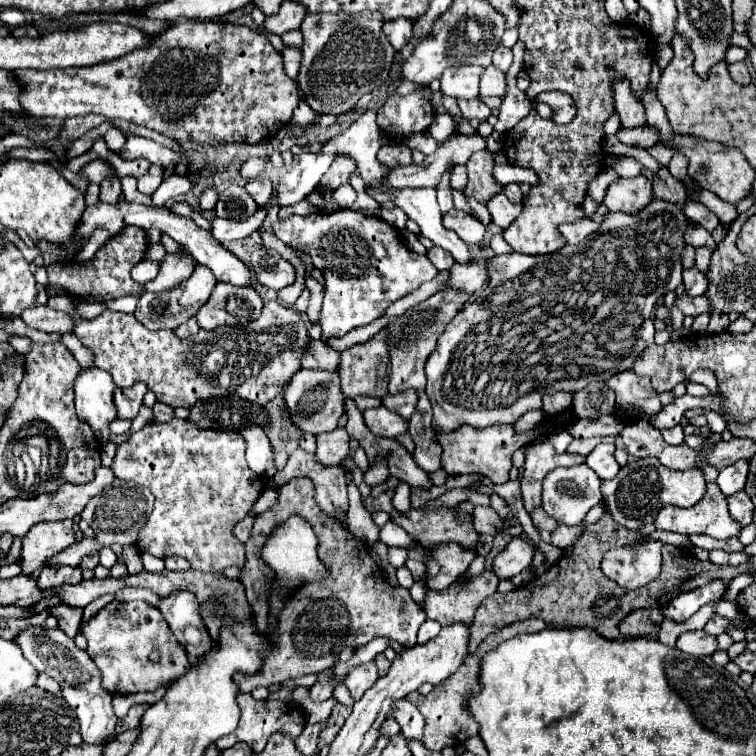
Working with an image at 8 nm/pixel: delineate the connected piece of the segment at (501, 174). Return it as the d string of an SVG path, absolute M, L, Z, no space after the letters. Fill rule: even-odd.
M495 164L493 178L503 186L510 183L537 184L539 182L539 178L533 170L519 168L519 166L513 166L513 164Z

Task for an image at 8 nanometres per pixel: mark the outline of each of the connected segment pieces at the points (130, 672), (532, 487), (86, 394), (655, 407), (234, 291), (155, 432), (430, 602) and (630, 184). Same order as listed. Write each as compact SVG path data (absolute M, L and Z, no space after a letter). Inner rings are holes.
M111 602L95 618L91 618L83 630L87 636L87 654L91 654L93 662L103 674L103 688L111 694L135 694L135 692L155 692L159 686L179 678L187 672L187 652L181 652L181 644L171 634L165 618L157 608L145 602Z
M549 440L533 442L525 452L525 472L520 479L525 508L531 510L541 504L541 484L551 470L571 464L575 464L575 454L557 454Z
M91 368L75 380L75 408L77 416L91 426L99 444L109 442L109 424L117 420L117 408L113 404L115 384L105 370Z
M625 370L623 374L615 374L615 378L609 378L607 384L617 394L617 416L623 416L623 412L631 406L637 406L645 410L647 414L655 414L661 410L661 402L657 392L651 386L649 378L637 376L633 370Z
M217 282L209 300L199 308L197 324L203 330L213 330L225 324L243 324L259 316L263 300L251 286L231 286Z
M173 418L169 422L149 422L139 432L131 434L131 438L117 448L111 470L119 480L133 480L141 486L147 486L153 494L157 494L155 508L141 528L137 538L139 552L167 558L167 556L183 556L189 560L193 570L199 572L221 572L229 566L245 564L243 544L235 538L233 528L241 522L265 490L265 478L251 472L245 462L245 440L237 432L221 432L221 430L201 430L189 420Z
M483 572L469 582L455 580L445 590L427 590L423 610L427 618L439 622L441 626L451 626L455 622L463 622L471 626L475 610L483 598L491 596L497 590L499 580L491 572Z
M645 176L635 178L621 178L613 182L605 196L605 206L611 212L625 212L625 214L639 214L649 202L653 200L651 180Z

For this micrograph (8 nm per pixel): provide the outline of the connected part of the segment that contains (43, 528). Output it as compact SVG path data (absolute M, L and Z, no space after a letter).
M71 519L35 524L21 540L21 568L31 576L53 554L75 543L74 522Z

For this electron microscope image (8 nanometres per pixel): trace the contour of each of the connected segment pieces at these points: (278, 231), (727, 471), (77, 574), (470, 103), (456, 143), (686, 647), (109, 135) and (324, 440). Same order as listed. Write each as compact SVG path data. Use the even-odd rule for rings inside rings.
M341 210L331 214L291 216L273 224L273 234L287 246L309 254L313 266L319 268L325 278L325 298L321 308L321 328L325 338L345 336L349 330L381 318L395 300L407 296L437 274L431 260L407 250L407 246L401 242L399 230L385 220L355 212L355 226L345 226L343 222L347 216L351 216L351 212ZM353 268L363 272L363 276L357 278L337 274Z
M735 462L727 468L723 468L717 476L717 484L719 484L721 492L735 494L735 492L743 490L745 480L747 480L747 472L749 472L749 462Z
M49 564L43 568L41 576L39 576L39 588L47 590L47 588L55 588L61 584L75 584L81 582L81 568L71 568L71 566L59 566L59 564Z
M473 98L473 100L457 100L459 104L459 110L461 110L461 116L471 120L471 118L477 118L477 120L487 120L491 116L491 110L489 106L485 106L479 98Z
M453 134L447 142L441 142L439 148L425 156L421 164L411 162L409 166L397 166L391 170L391 186L431 186L435 188L441 180L441 176L457 164L467 164L467 160L479 152L485 150L487 142L481 134L473 136L463 136L463 134Z
M695 630L681 634L677 638L677 648L693 656L709 656L717 650L717 640L715 636L709 636L705 630Z
M109 128L109 130L105 132L105 142L107 142L107 146L109 146L113 152L117 152L117 150L121 150L121 146L123 146L123 142L125 142L125 136L123 136L123 132L121 132L119 128Z
M335 428L317 436L317 458L325 466L339 466L349 452L349 434L345 428Z

